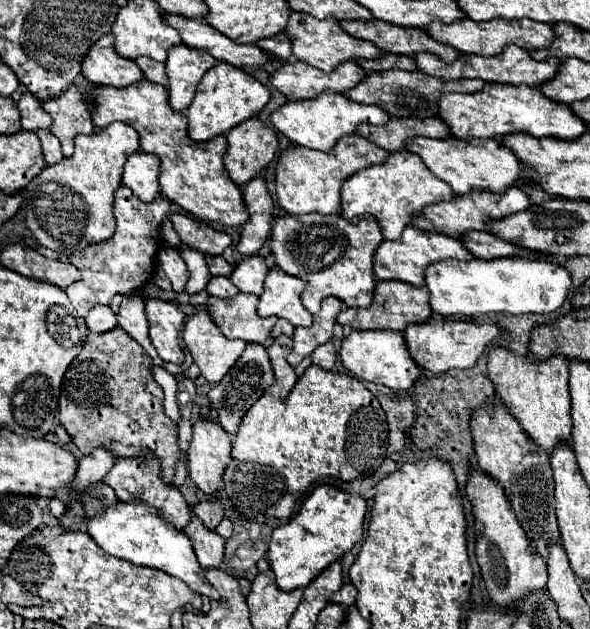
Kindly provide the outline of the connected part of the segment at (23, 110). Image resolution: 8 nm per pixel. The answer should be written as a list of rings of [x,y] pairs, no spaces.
[[[25,92],[21,96],[21,100],[17,102],[19,114],[21,114],[21,128],[27,132],[37,132],[37,130],[45,130],[51,126],[51,116],[41,108],[41,102],[31,96],[29,92]]]

